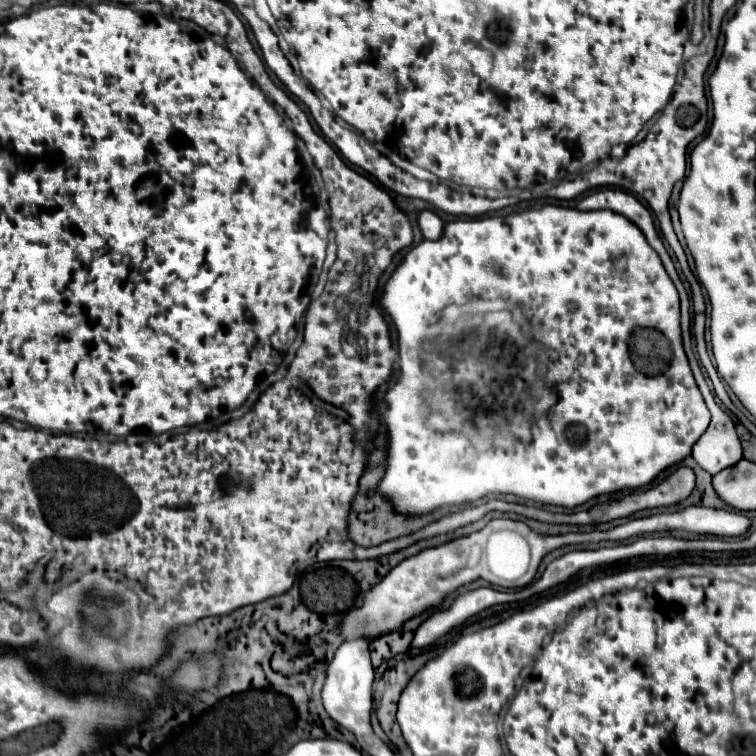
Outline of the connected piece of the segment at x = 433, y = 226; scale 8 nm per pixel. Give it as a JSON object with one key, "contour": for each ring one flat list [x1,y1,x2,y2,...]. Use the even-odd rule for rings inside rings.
{"contour":[[430,210,420,212,418,224,420,224,420,230,422,230,424,238,428,238,428,240,438,240,438,238,442,236,444,222,442,222,442,218,436,216,434,212,430,212]]}

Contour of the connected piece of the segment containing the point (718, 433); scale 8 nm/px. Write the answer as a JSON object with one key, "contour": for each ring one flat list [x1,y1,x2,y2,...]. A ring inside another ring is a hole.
{"contour":[[690,364,690,368,692,368,698,388,706,400,706,406,712,414,708,430,692,446,692,456,706,472,710,472,714,476,716,472,722,472,724,468,730,468,732,464,742,460,742,446,740,446,732,418,716,404,714,394,708,388,706,378,700,370,700,364]]}

